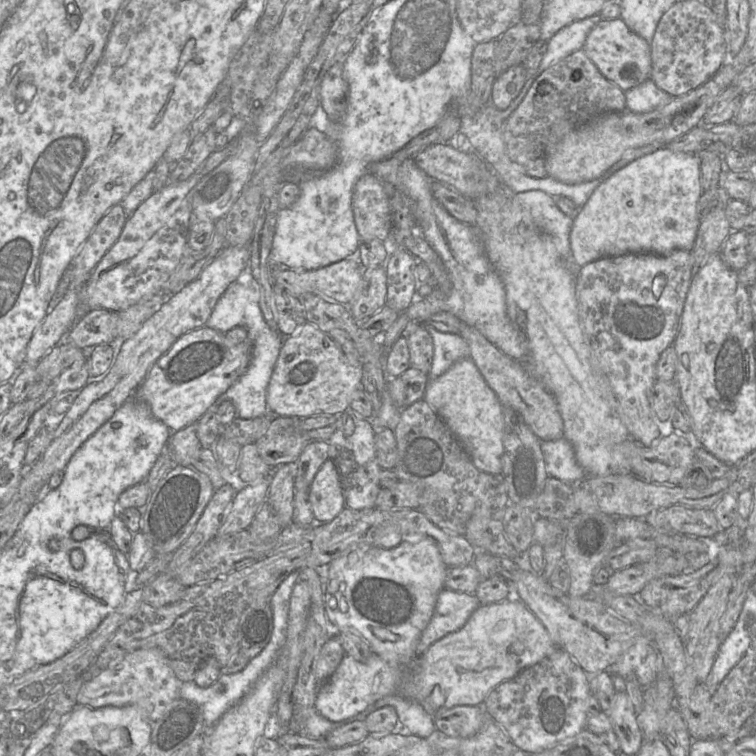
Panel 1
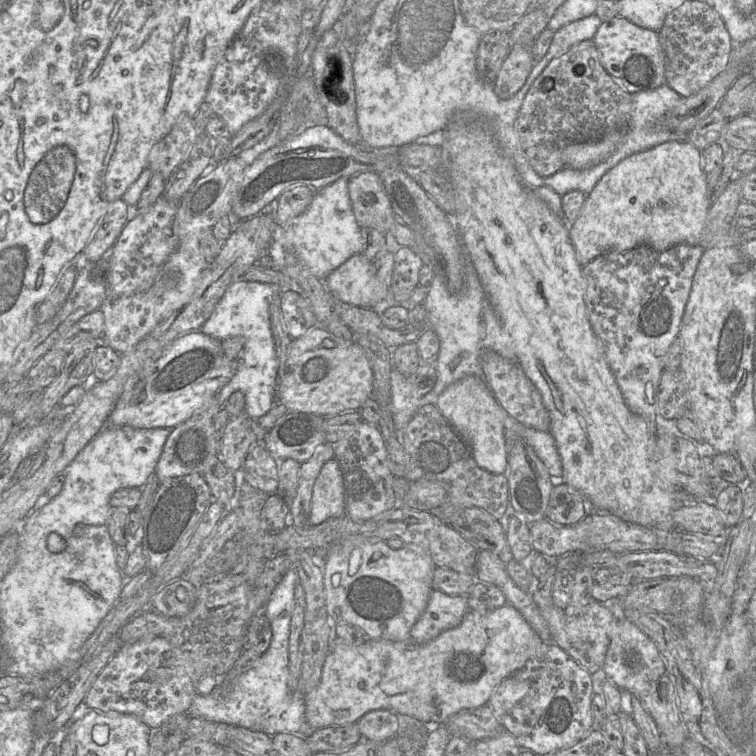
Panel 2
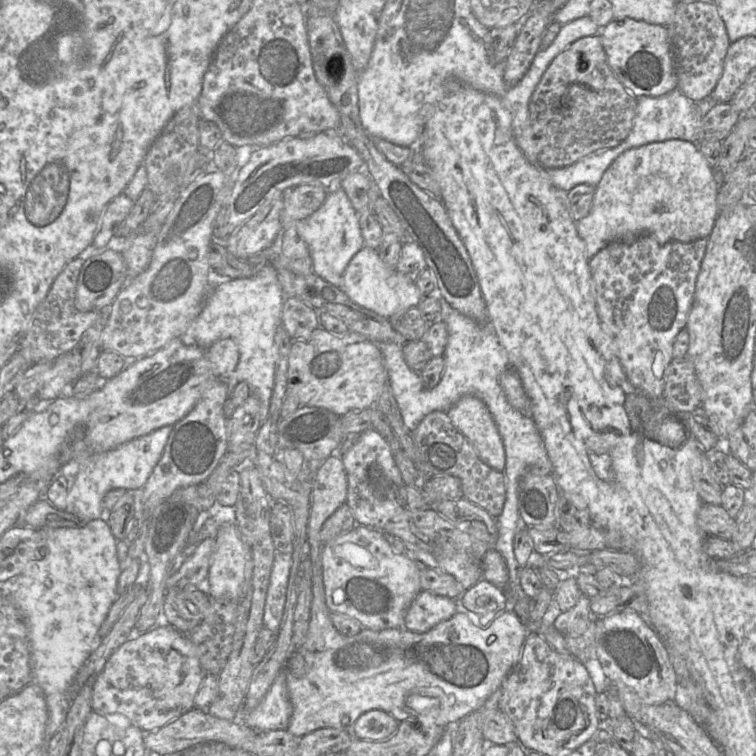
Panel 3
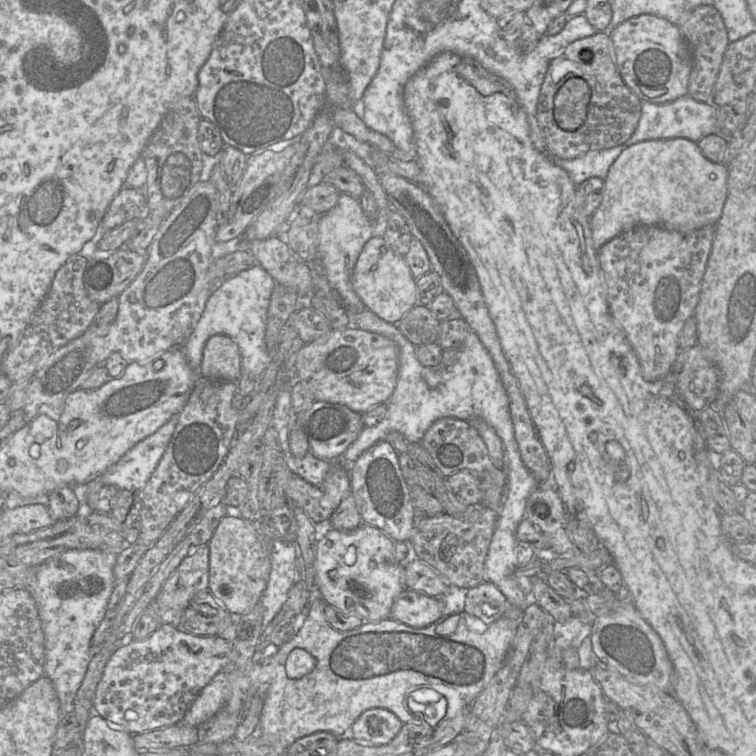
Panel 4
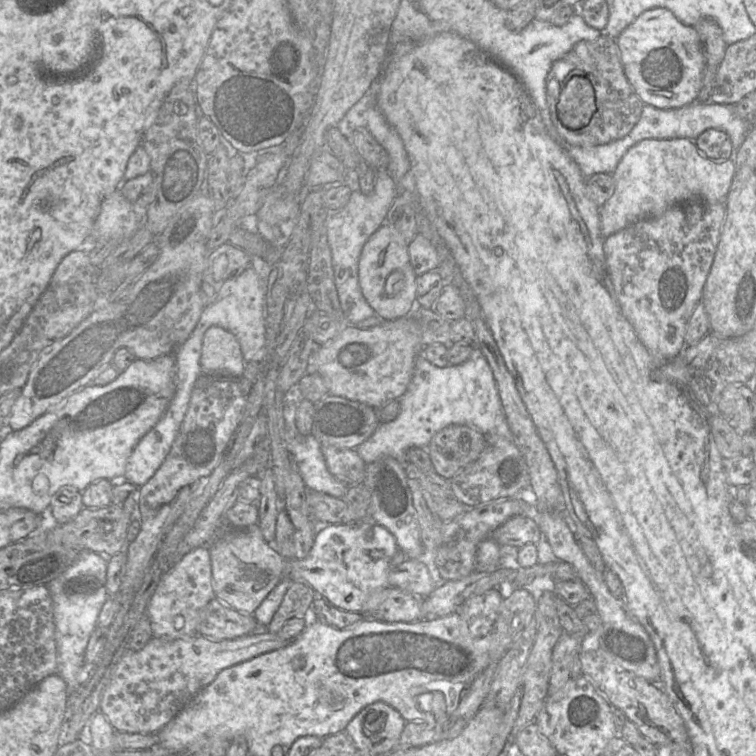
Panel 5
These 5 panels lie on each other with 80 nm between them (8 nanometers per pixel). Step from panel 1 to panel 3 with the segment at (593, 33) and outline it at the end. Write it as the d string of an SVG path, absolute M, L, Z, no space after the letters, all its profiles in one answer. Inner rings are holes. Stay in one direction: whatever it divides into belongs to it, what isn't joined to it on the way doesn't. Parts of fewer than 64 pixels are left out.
M631 18L612 19L599 33L607 62L617 79L635 97L661 96L677 87L666 26Z

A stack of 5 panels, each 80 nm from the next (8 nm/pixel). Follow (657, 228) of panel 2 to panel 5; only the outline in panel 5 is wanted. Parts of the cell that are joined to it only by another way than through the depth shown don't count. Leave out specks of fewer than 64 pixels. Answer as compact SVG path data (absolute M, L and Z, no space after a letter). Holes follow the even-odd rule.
M688 138L644 139L624 154L612 173L614 192L600 207L600 229L604 239L645 218L657 217L675 205L692 201L718 203L725 201L735 173L733 160L713 161L706 158L693 140Z

